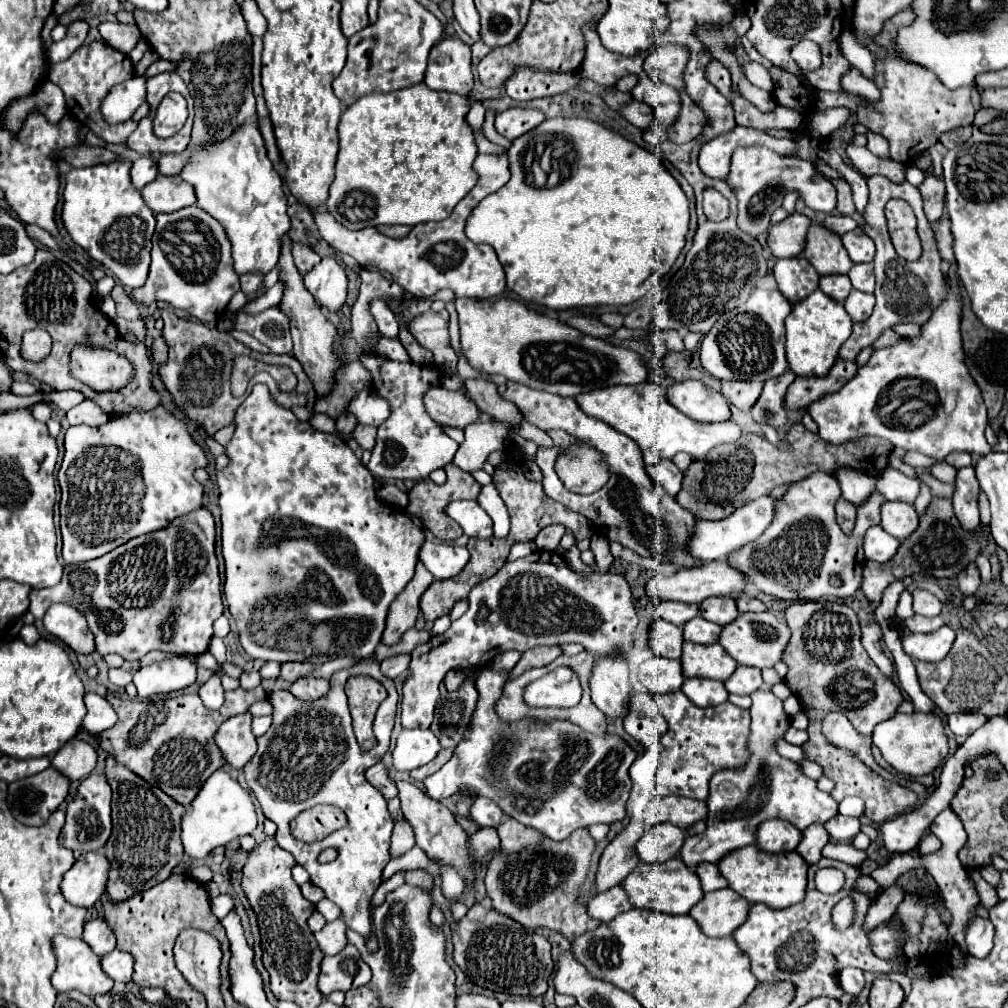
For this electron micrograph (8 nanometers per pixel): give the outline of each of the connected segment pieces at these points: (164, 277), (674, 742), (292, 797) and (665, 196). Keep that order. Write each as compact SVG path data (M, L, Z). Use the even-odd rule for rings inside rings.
M188 206L188 208L182 208L178 212L172 212L172 214L156 214L156 234L152 238L152 264L150 264L150 274L148 274L148 280L144 286L140 288L134 288L132 290L132 298L136 302L140 302L142 306L150 306L152 302L166 302L170 304L172 308L176 310L184 310L188 312L192 318L200 320L200 322L214 322L216 318L220 318L230 302L230 298L240 290L240 282L238 282L238 276L232 268L232 254L230 254L230 242L226 238L226 232L224 228L220 226L218 220L214 220L208 212L204 212L202 208L198 206ZM184 220L194 220L194 222L202 222L210 228L210 234L214 236L214 240L218 242L218 248L220 248L220 260L218 260L218 266L216 266L216 272L206 280L206 282L186 282L176 270L174 266L168 262L164 250L160 248L160 236L166 232L166 230L172 230L172 226L176 226L178 222L184 222Z
M680 690L664 694L664 696L656 696L656 702L660 704L662 714L668 722L668 730L660 738L660 742L664 746L664 762L660 766L656 796L664 798L670 794L676 794L676 796L686 796L686 798L694 798L694 800L706 800L708 798L708 782L714 772L736 770L746 764L746 758L750 756L750 752L748 752L750 712L734 706L732 702L724 702L718 706L710 706L710 708L698 708L692 702L688 702L684 692L680 692Z
M370 658L366 660L360 660L360 664L356 664L354 668L350 670L340 670L332 676L332 688L330 692L324 696L324 698L318 698L314 702L306 702L306 700L298 700L292 692L288 690L278 690L278 692L270 692L268 696L268 702L272 704L274 712L272 712L272 726L268 728L266 734L262 734L256 742L258 742L258 750L256 754L252 756L252 760L244 766L244 778L250 786L250 790L254 792L256 800L260 802L262 806L262 812L268 820L272 820L278 830L276 830L276 842L286 848L288 852L292 852L292 856L296 858L298 864L302 864L308 872L310 872L310 880L312 884L316 884L318 888L324 890L326 898L330 898L338 908L341 909L342 915L340 919L334 922L328 922L320 930L316 932L316 942L318 942L318 948L324 952L324 956L334 956L341 952L347 944L347 930L356 930L360 934L368 934L370 930L370 914L368 914L368 906L370 906L370 898L372 894L376 892L376 888L380 886L380 874L384 870L384 866L390 862L390 832L392 832L392 826L394 826L394 820L390 818L388 814L388 808L386 808L386 800L384 796L372 788L366 778L364 778L364 772L374 766L382 756L384 752L388 750L390 746L390 732L392 732L392 726L394 726L394 716L396 716L396 702L398 702L398 692L394 688L394 682L386 676L382 676L380 672L380 664L378 662L372 662ZM356 674L364 674L364 676L372 676L374 680L380 680L380 684L386 688L388 692L388 698L380 704L378 712L376 712L376 718L374 718L374 736L376 736L376 746L372 750L362 750L356 742L356 736L354 736L354 728L352 728L352 716L350 716L350 710L348 710L348 698L346 698L346 692L344 692L344 684L348 680L348 676L356 676ZM316 804L332 804L332 806L338 806L346 812L348 816L348 826L330 834L326 840L322 842L316 842L316 844L306 844L306 842L300 842L296 840L292 834L290 834L290 820L296 818L302 810L306 808L312 808ZM334 846L338 850L338 856L336 860L328 862L328 864L318 864L314 856L318 856L322 850Z
M550 118L544 120L544 124L536 126L528 136L520 136L520 140L514 140L512 146L508 148L508 158L510 158L510 172L512 178L504 188L498 192L486 196L484 200L478 202L478 206L472 210L470 218L466 220L466 236L472 242L484 242L490 244L498 260L506 272L506 282L512 292L516 292L520 298L528 302L538 302L546 304L552 310L566 310L566 308L580 308L580 306L596 306L596 304L612 304L612 306L622 306L638 300L640 296L646 294L646 288L642 286L644 280L654 274L658 268L664 268L664 272L670 270L670 266L676 262L680 250L684 248L686 242L686 232L688 232L688 198L682 190L682 186L676 182L676 178L660 164L660 160L636 146L634 142L626 140L624 136L606 130L598 122L592 122L588 118ZM574 154L574 160L570 162L568 156Z

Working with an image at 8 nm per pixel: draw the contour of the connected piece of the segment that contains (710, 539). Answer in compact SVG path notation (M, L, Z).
M760 496L740 508L736 508L736 512L732 512L728 518L718 520L718 522L710 522L710 520L700 520L692 532L690 538L690 552L692 556L700 558L702 562L712 562L712 560L724 560L728 554L740 550L744 544L756 540L772 522L772 516L776 512L776 504L782 498L772 498L772 496Z

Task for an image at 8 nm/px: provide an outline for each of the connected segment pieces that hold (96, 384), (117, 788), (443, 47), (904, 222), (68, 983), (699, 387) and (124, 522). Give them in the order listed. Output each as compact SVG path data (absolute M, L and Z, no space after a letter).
M78 344L70 352L70 374L96 392L118 392L134 378L134 368L128 358L108 348Z
M112 758L106 760L106 778L114 792L114 830L106 844L106 858L110 860L106 894L114 904L118 904L132 898L136 892L144 892L164 882L182 862L184 848L180 842L180 818L186 808L182 804L176 804L176 800L172 800L160 788L150 786L128 768L118 766Z
M454 38L434 44L428 58L424 84L432 90L468 96L474 86L474 76L470 70L470 46Z
M892 200L886 204L885 216L896 252L906 260L918 260L922 254L920 238L916 234L916 216L904 200Z
M54 936L52 948L56 952L56 972L52 974L52 986L58 992L80 990L88 996L106 994L114 982L100 968L100 958L80 938Z
M700 380L676 382L668 388L666 396L682 414L702 424L728 422L732 414L726 398L720 392L704 386Z
M164 406L148 412L128 412L108 420L102 426L70 426L64 438L64 460L58 470L61 488L60 528L62 528L62 556L66 562L84 562L100 558L126 540L168 528L176 516L184 516L202 508L204 488L194 480L196 468L208 466L206 452L194 442L188 424L176 418Z

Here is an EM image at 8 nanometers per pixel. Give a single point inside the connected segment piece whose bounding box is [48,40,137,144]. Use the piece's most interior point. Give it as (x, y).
(88, 75)

